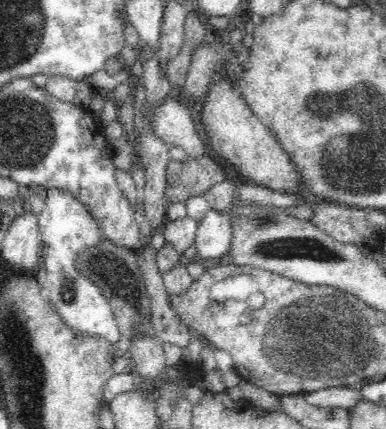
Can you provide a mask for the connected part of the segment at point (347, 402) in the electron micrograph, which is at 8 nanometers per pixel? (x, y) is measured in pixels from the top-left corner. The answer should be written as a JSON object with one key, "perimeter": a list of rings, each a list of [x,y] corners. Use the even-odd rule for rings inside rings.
{"perimeter":[[[336,386],[319,389],[304,394],[305,401],[312,407],[340,407],[341,409],[352,409],[362,399],[363,395],[359,387]]]}

